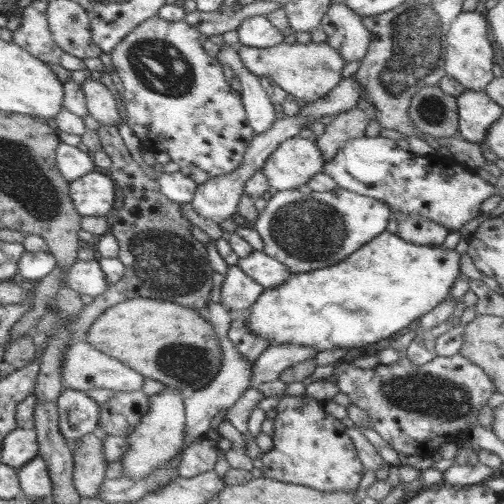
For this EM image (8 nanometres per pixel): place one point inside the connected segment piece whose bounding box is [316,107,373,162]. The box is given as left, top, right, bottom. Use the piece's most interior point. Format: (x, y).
(352, 124)

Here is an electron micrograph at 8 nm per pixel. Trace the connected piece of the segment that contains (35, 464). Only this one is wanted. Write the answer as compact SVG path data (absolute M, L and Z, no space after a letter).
M35 457L18 468L17 476L22 493L27 498L44 499L51 497L54 488L42 458Z

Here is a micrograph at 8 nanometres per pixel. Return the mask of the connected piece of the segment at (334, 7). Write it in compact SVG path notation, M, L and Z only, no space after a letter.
M332 2L321 19L320 28L328 35L327 43L348 62L362 61L371 42L370 32L350 8Z

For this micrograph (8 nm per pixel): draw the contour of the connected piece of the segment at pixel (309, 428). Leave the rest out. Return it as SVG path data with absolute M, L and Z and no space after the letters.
M306 394L285 395L275 410L274 446L266 453L261 452L262 477L306 486L322 493L357 495L363 478L363 465L342 422L324 411L323 402Z

